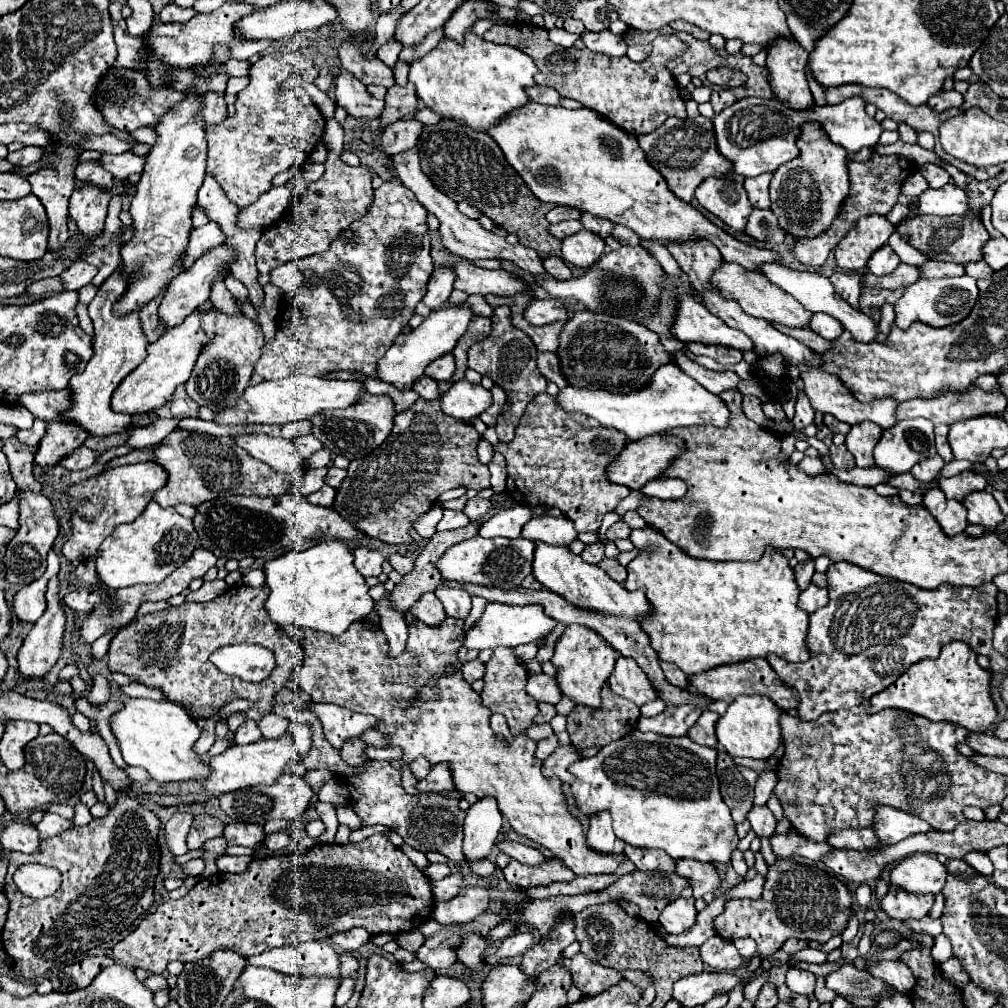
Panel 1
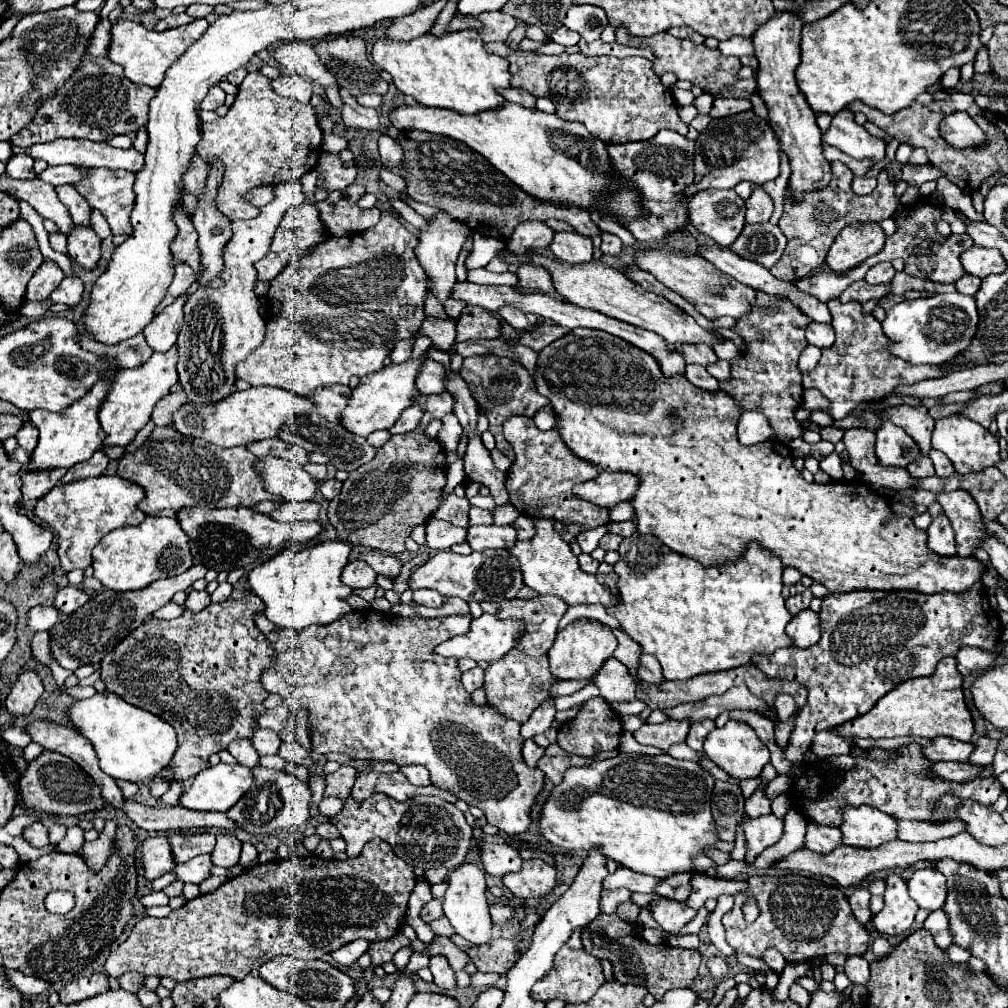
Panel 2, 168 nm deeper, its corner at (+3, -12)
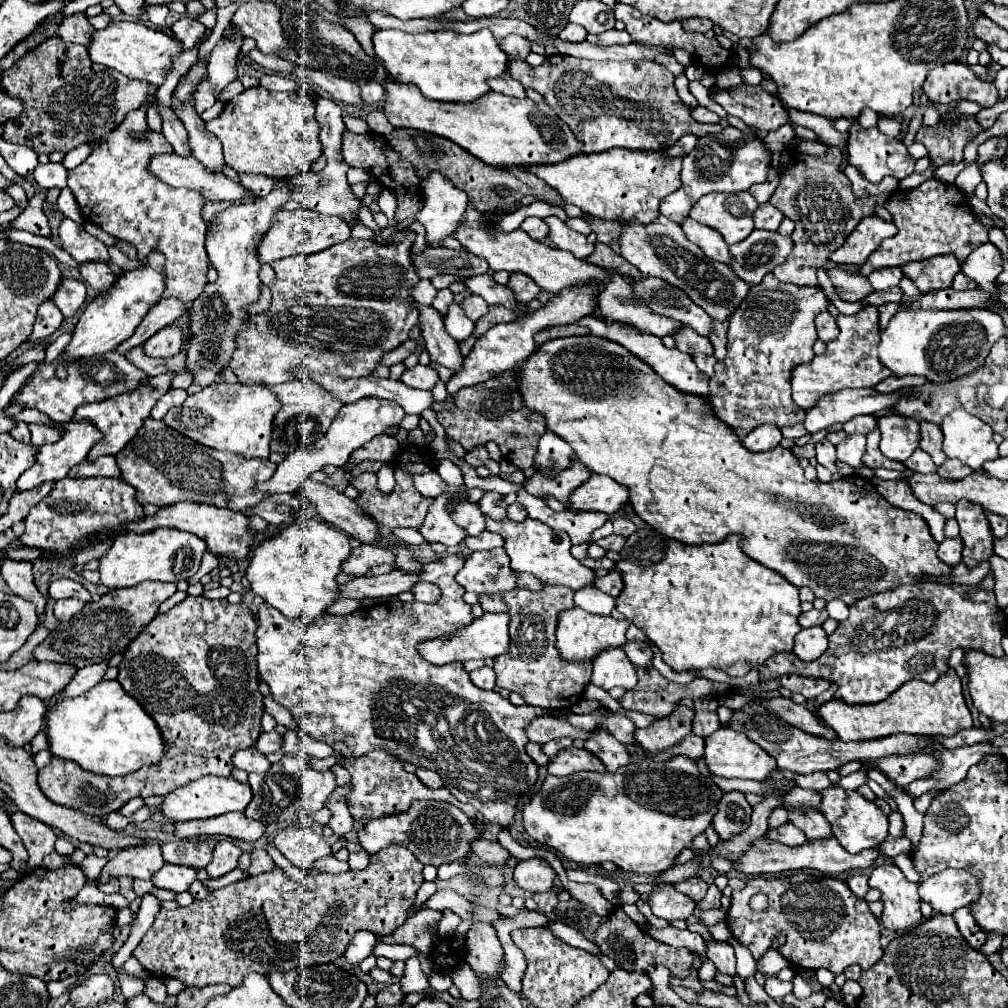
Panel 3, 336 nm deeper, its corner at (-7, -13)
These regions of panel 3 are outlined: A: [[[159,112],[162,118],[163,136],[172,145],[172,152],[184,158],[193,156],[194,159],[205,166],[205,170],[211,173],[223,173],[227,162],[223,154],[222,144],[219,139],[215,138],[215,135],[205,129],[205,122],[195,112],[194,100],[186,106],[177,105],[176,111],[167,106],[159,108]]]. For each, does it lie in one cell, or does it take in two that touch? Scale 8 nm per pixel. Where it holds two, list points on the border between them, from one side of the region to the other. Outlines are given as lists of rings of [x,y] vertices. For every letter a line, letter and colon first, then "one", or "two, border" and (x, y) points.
A: two, border (176, 111), (175, 114), (187, 133), (192, 155)

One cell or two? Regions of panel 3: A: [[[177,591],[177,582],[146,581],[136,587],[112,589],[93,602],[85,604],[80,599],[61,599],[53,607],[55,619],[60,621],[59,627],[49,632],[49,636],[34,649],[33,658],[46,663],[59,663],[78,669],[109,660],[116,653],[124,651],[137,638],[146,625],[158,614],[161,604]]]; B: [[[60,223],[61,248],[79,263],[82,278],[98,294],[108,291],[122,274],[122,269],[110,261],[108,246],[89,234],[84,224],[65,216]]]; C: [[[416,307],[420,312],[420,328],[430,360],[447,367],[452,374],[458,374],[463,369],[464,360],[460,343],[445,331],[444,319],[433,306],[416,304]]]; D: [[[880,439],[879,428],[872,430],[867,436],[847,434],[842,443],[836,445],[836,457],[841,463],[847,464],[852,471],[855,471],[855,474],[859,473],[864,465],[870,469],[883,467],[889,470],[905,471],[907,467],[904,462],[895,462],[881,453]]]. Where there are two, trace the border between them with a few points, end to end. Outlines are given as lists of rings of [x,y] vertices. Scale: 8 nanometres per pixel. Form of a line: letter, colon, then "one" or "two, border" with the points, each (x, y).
A: two, border (85, 606), (66, 620), (60, 622)
B: two, border (79, 263), (86, 260), (102, 260), (116, 275)
C: one
D: two, border (866, 436), (865, 449), (861, 457), (864, 464)

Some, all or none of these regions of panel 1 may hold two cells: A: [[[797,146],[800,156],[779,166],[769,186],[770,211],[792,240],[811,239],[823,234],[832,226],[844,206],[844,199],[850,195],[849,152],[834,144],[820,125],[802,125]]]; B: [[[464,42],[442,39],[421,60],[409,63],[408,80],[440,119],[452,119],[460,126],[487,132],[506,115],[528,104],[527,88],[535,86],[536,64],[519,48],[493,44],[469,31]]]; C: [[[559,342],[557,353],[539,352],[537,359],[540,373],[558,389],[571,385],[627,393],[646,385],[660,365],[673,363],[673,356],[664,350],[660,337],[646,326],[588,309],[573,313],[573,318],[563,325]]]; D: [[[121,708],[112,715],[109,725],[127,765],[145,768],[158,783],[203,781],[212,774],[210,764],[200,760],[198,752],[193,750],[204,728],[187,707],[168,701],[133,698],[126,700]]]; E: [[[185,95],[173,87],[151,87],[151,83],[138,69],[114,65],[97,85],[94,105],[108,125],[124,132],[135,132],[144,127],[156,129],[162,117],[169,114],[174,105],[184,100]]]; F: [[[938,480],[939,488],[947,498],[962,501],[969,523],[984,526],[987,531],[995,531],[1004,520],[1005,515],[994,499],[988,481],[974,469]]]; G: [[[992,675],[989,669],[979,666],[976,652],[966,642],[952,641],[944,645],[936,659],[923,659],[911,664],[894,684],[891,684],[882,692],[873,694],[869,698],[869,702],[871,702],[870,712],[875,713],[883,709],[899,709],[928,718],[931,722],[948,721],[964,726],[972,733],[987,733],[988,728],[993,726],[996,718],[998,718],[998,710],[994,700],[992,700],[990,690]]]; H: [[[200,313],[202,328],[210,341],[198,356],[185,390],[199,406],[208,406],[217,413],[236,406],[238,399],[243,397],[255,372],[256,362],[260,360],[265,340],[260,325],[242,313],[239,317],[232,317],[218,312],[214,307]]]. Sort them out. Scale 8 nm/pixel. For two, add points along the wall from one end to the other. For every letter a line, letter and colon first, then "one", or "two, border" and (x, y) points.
A: one
B: one
C: two, border (557, 353), (561, 373), (569, 384)
D: one
E: one
F: two, border (988, 486), (984, 489), (968, 493), (962, 501)
G: one
H: one

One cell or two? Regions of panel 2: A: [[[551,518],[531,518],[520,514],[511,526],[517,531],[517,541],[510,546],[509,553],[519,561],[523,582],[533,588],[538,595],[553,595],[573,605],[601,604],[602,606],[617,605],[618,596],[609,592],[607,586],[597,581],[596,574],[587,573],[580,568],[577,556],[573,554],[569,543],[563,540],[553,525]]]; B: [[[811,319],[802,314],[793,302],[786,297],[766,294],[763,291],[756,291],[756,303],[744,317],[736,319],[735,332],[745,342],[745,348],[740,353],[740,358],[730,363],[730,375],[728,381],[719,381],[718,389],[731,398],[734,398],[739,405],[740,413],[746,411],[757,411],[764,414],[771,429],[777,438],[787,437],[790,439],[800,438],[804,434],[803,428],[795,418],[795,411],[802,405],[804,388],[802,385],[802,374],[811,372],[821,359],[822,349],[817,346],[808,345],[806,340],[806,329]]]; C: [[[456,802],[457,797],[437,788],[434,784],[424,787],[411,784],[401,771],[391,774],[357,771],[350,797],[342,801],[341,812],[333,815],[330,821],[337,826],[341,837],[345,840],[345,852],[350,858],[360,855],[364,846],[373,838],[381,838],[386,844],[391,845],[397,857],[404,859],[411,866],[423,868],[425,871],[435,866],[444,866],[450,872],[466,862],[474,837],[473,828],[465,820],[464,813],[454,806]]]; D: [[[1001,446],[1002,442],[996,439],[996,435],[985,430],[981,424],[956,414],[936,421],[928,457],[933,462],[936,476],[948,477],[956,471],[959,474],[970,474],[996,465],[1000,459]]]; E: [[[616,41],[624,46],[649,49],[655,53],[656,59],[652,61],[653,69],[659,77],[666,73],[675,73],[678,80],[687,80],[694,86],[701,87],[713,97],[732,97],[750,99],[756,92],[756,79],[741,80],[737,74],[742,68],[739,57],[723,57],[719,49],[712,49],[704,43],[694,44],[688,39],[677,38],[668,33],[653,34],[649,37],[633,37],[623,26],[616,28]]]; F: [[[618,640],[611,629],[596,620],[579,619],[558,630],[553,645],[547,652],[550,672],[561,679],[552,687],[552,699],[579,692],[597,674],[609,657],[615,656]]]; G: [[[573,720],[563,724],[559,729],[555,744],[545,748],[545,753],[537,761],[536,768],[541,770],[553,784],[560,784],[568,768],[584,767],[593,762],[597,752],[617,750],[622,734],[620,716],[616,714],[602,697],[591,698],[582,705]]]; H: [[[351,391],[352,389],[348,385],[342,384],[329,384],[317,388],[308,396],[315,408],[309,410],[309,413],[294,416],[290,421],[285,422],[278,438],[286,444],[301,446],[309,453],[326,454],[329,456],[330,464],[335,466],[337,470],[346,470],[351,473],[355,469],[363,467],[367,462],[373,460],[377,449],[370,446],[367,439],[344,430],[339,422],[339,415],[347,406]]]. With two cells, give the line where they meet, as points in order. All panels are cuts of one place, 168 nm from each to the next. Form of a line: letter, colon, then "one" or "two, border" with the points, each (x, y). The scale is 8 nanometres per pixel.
A: two, border (533, 519), (534, 533), (532, 536), (528, 540), (517, 540)
B: two, border (808, 345), (801, 352), (797, 363), (797, 367), (802, 373)
C: two, border (350, 797), (359, 801), (380, 792), (402, 801), (416, 795), (428, 794), (453, 804)
D: two, border (932, 449), (942, 451), (948, 457), (955, 471)
E: one
F: two, border (561, 680), (583, 679), (588, 682)
G: two, border (556, 742), (569, 753), (592, 758)
H: one

